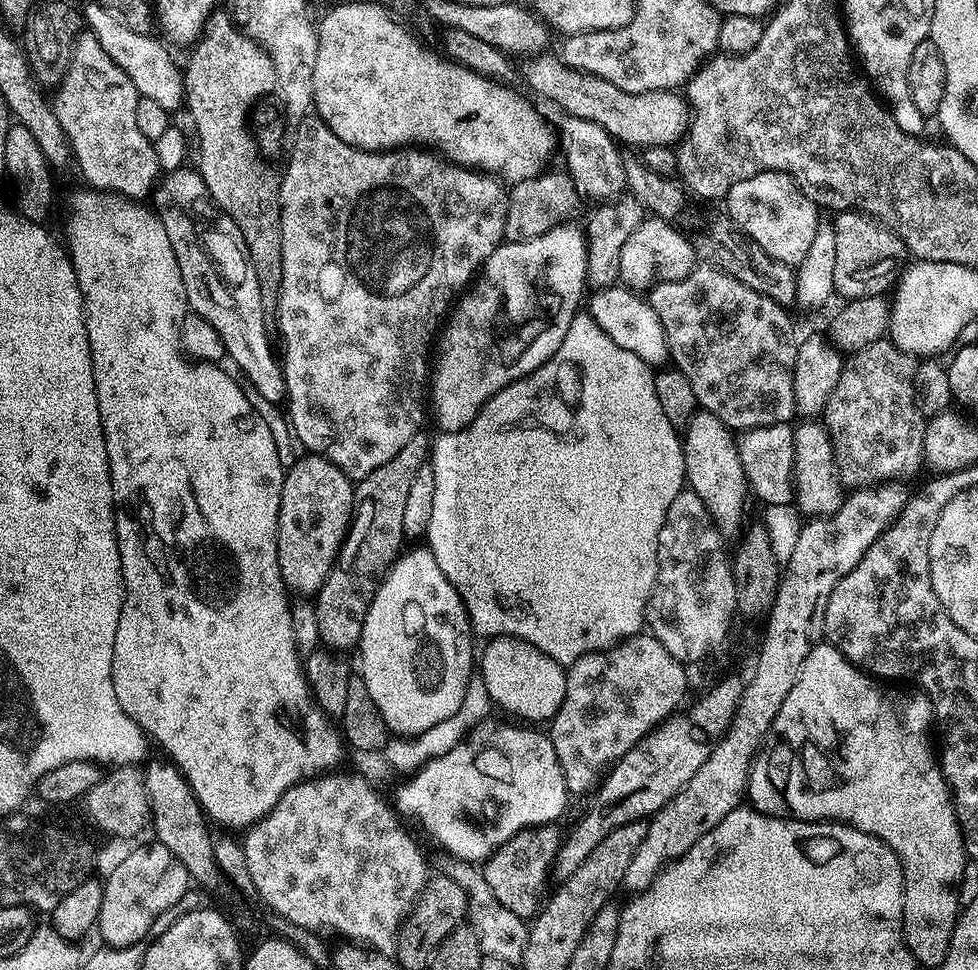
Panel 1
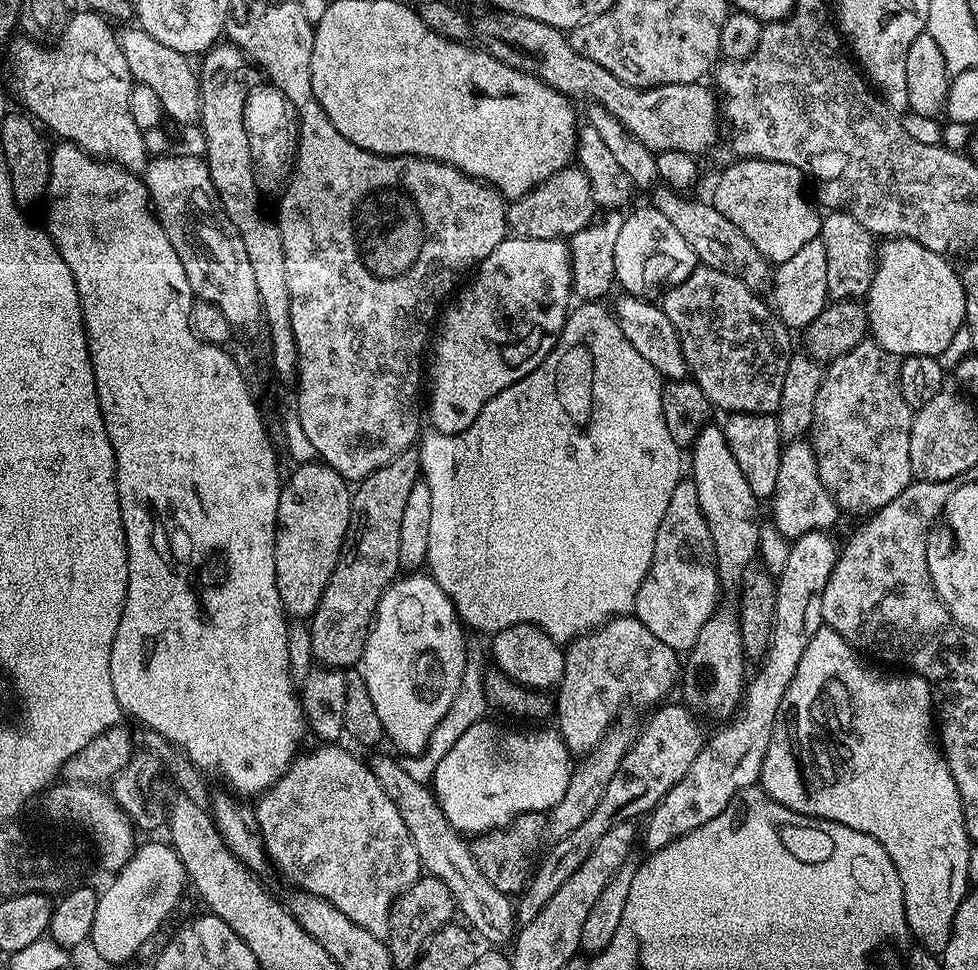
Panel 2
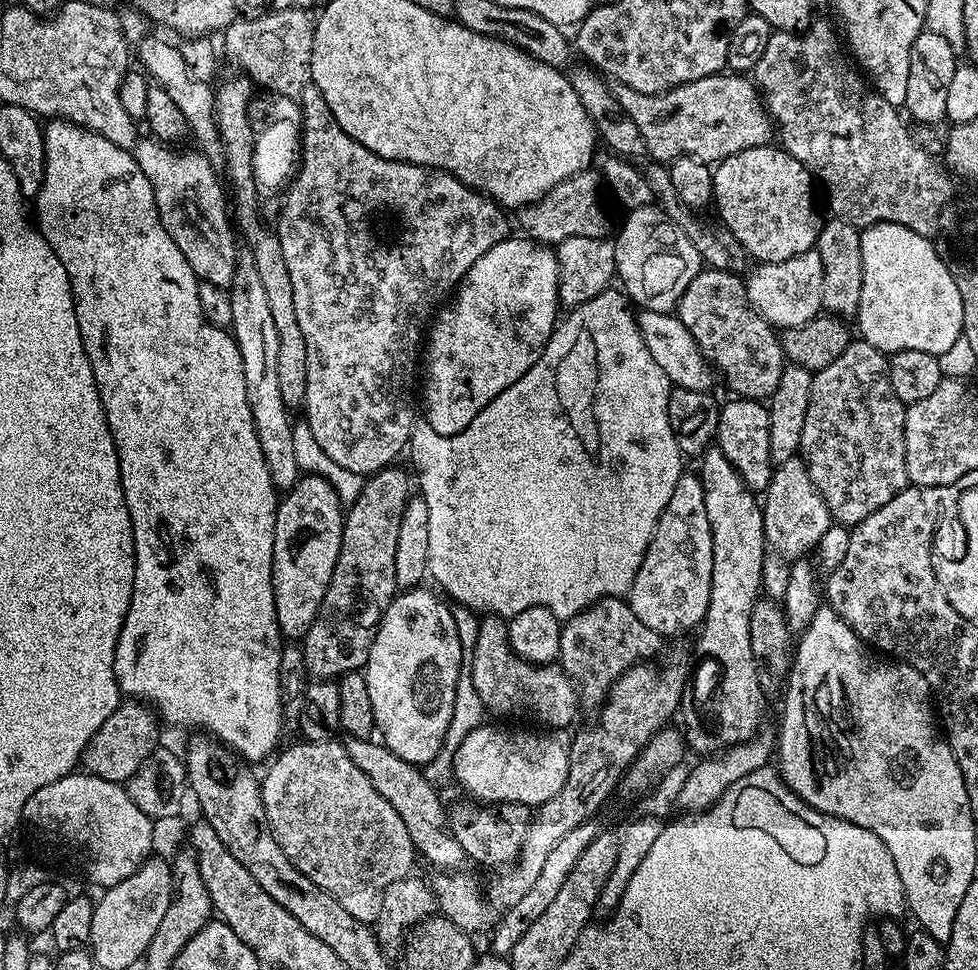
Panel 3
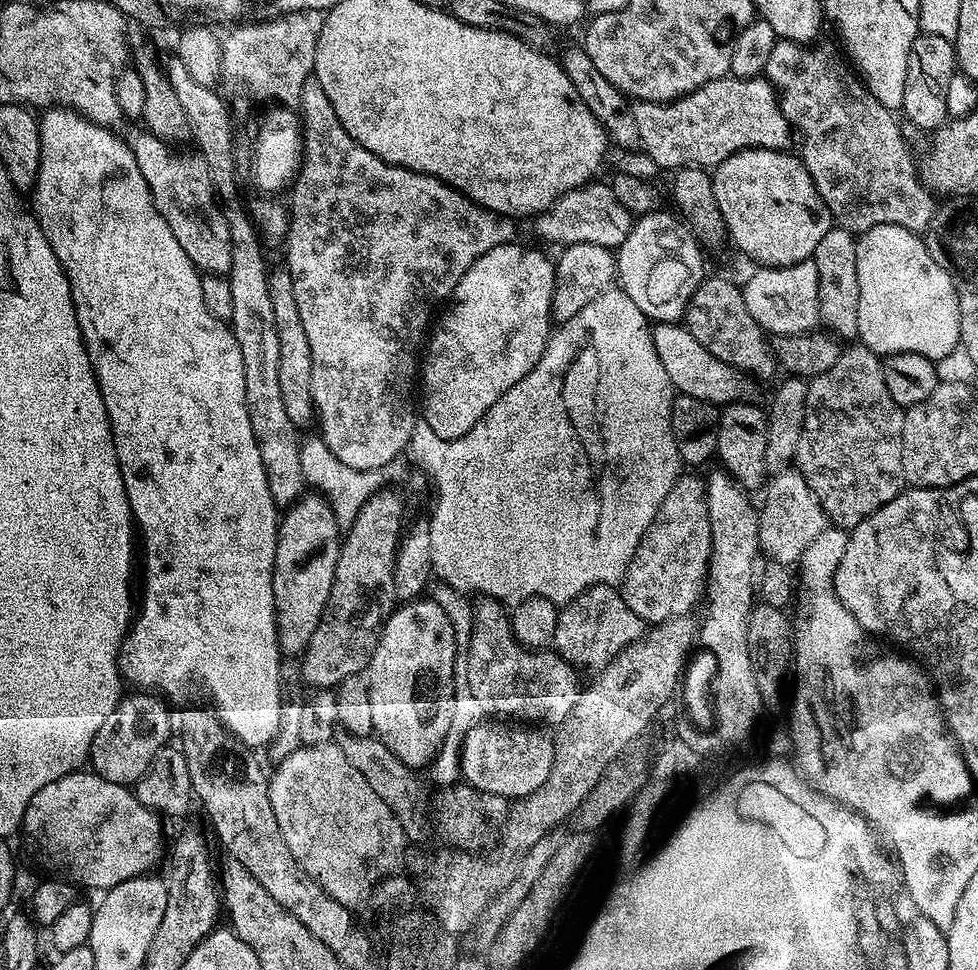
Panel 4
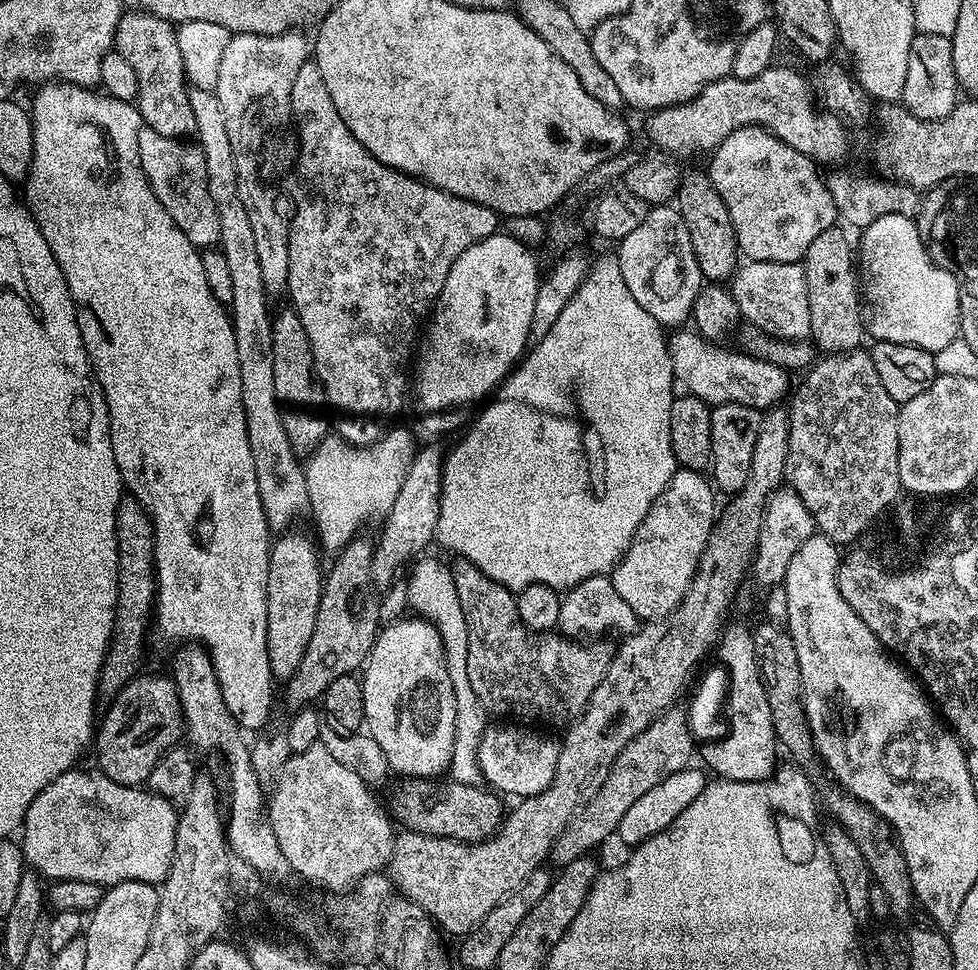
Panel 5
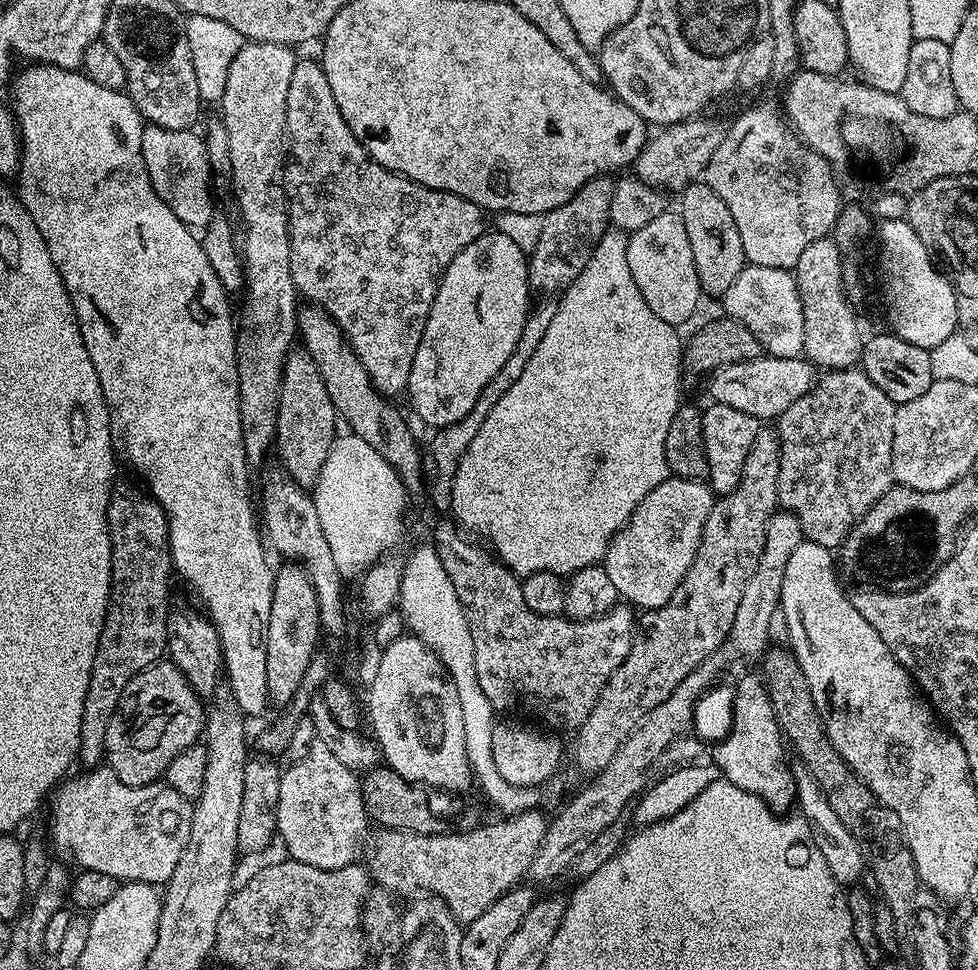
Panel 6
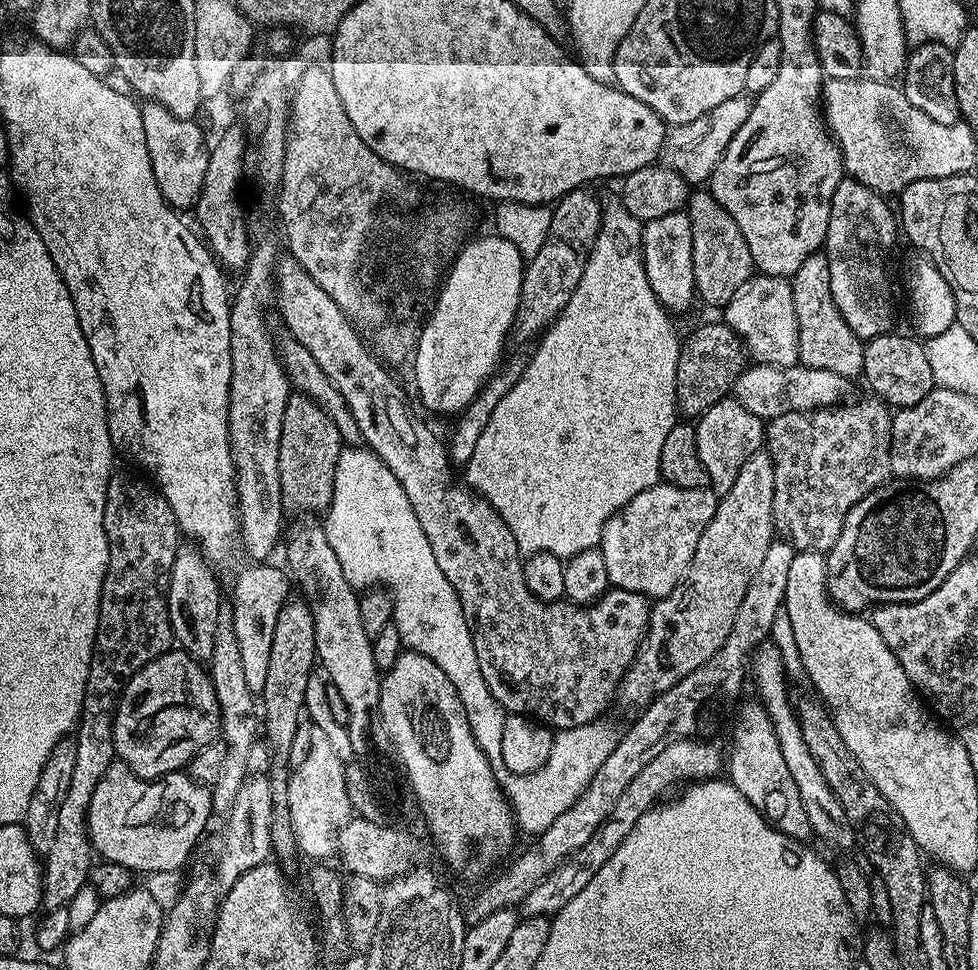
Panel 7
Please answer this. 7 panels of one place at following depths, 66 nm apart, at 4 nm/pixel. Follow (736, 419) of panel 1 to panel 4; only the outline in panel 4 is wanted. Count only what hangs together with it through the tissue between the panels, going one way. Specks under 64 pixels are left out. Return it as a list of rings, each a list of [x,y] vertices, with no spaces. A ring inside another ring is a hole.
[[[705,275],[684,311],[683,323],[690,334],[694,334],[694,338],[698,338],[698,342],[702,342],[702,346],[714,354],[714,358],[739,368],[741,372],[753,377],[768,376],[774,369],[769,337],[760,324],[754,322],[750,310],[746,310],[744,293],[739,283],[735,284],[724,276]]]

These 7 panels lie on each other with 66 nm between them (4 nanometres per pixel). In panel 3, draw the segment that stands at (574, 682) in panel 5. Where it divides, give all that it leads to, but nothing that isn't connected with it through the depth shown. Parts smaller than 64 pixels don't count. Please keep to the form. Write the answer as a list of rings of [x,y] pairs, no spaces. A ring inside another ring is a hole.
[[[485,615],[480,620],[478,638],[474,642],[474,658],[472,659],[472,681],[478,698],[482,698],[485,709],[496,712],[505,712],[508,716],[529,716],[540,724],[549,724],[549,729],[560,730],[564,728],[576,716],[576,700],[578,701],[578,689],[572,683],[570,677],[564,673],[564,669],[551,664],[531,664],[522,657],[517,656],[508,645],[508,625],[499,616]]]

